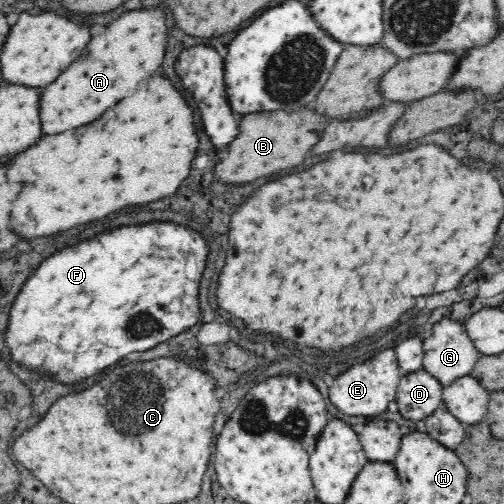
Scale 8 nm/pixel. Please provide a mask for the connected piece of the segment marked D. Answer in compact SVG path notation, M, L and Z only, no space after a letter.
M424 369L403 375L395 398L402 419L422 420L443 406L443 387L437 378Z

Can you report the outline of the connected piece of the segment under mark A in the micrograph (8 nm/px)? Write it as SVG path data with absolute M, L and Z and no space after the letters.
M160 8L130 10L110 22L102 34L88 42L84 56L80 56L72 66L68 66L68 70L64 70L64 74L46 86L40 100L42 132L60 134L100 118L104 110L132 94L140 80L152 76L162 66L166 42L166 12Z

